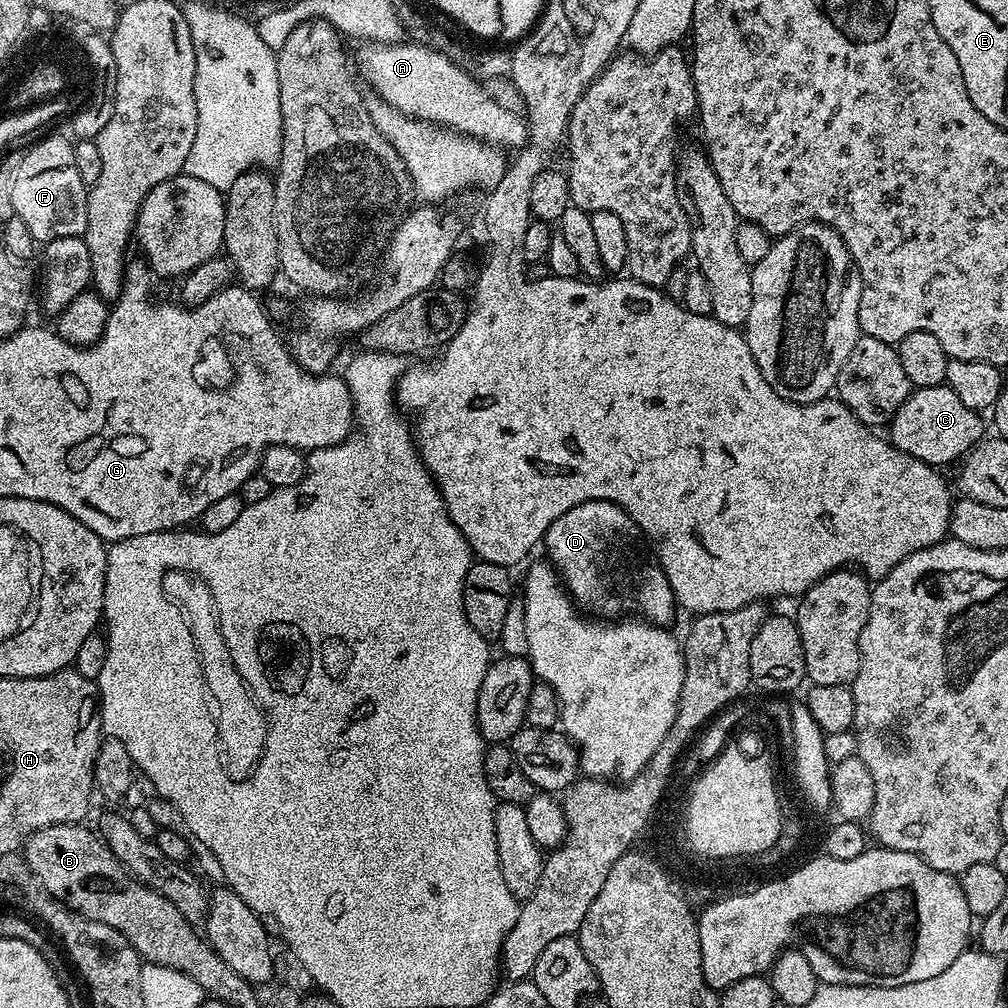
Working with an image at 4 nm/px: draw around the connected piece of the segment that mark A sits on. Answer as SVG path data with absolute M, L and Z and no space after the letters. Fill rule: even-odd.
M415 42L373 44L364 46L360 52L358 72L376 91L375 95L397 108L403 116L414 120L427 120L442 128L451 128L483 140L501 149L519 150L528 143L528 125L512 112L507 112L496 100L488 100L477 77L454 66L450 58L438 54L433 48Z

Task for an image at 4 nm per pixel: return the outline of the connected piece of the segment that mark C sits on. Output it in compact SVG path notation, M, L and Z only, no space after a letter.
M947 384L916 388L892 415L890 443L898 450L927 464L955 465L957 461L967 456L985 435L984 424L980 420L983 420L981 413L970 410L970 406L965 406L958 398L958 394L954 394L954 390L950 390Z

